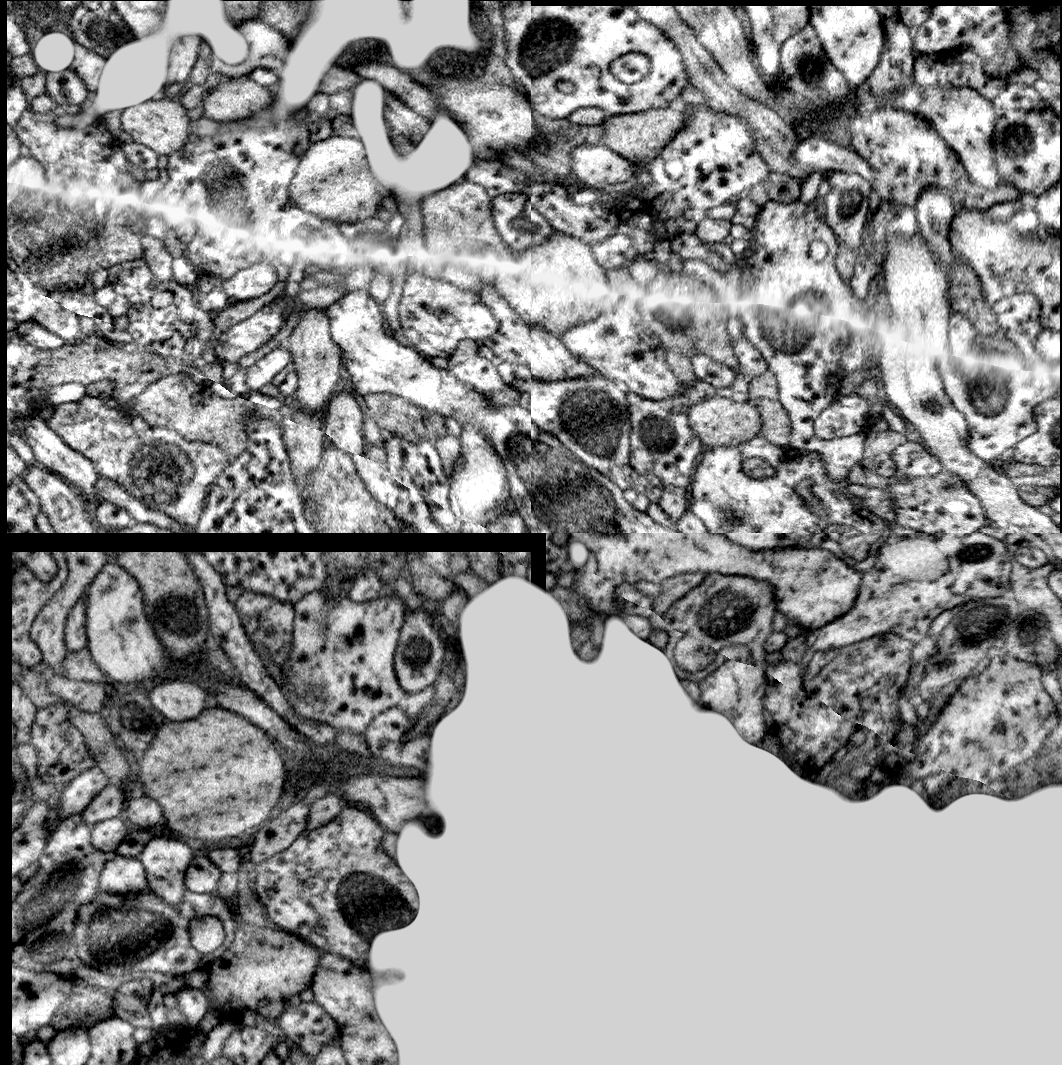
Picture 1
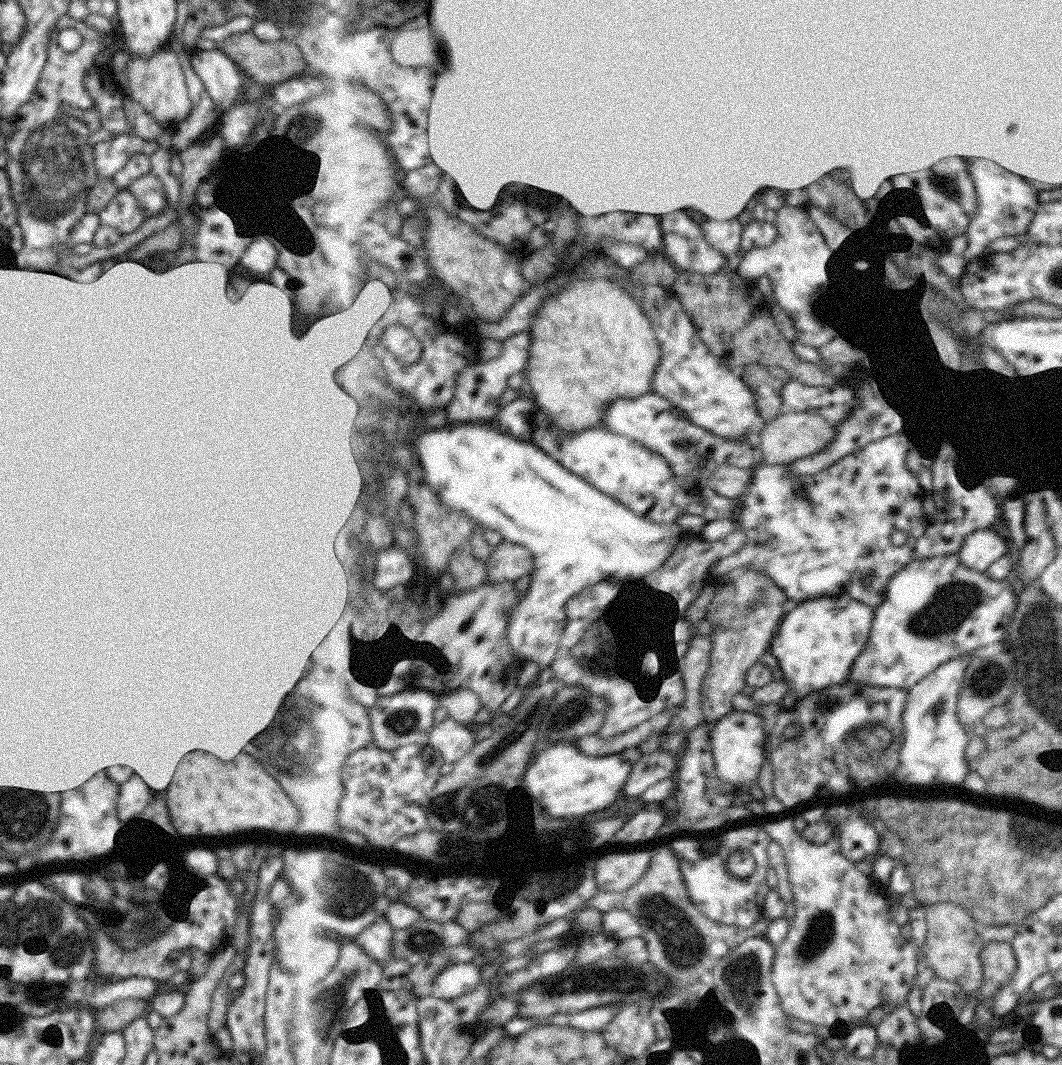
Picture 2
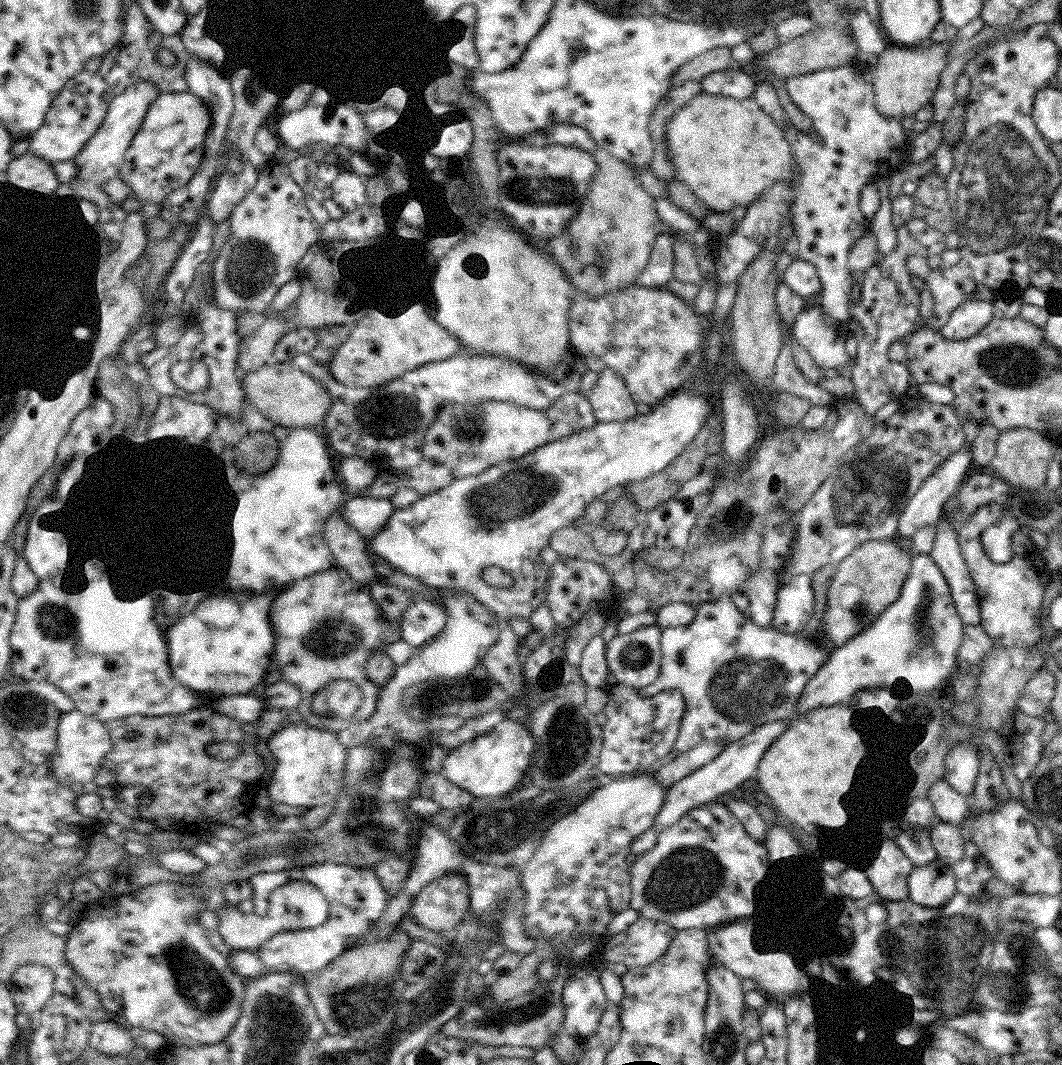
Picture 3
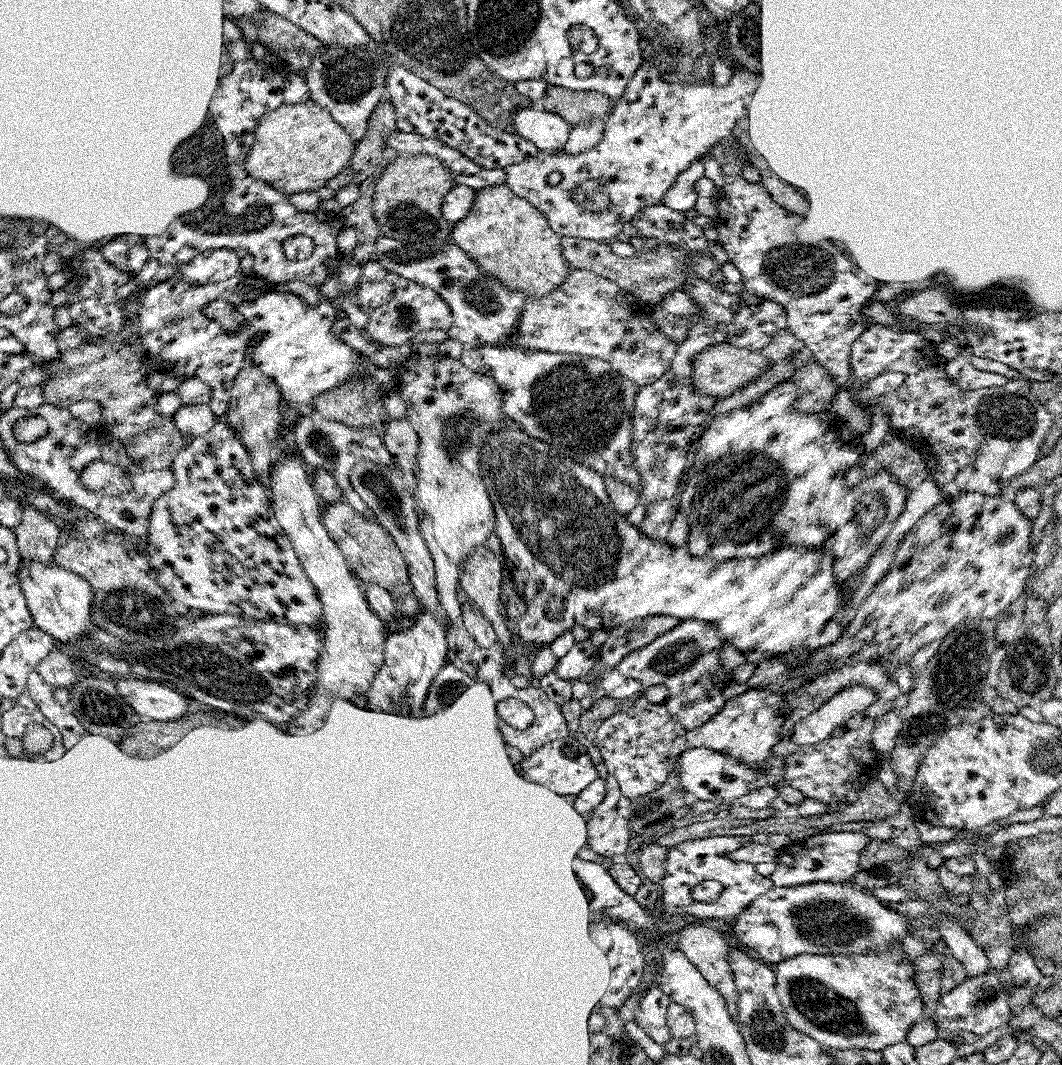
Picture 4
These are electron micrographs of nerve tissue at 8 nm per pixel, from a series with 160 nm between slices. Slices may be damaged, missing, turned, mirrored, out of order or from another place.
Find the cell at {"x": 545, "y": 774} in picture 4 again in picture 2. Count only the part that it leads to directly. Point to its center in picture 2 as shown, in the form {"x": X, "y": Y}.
{"x": 581, "y": 786}

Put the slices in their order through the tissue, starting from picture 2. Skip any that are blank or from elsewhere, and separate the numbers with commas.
2, 3, 1, 4

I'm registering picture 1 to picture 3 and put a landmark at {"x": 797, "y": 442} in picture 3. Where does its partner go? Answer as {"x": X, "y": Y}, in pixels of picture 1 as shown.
{"x": 239, "y": 406}

